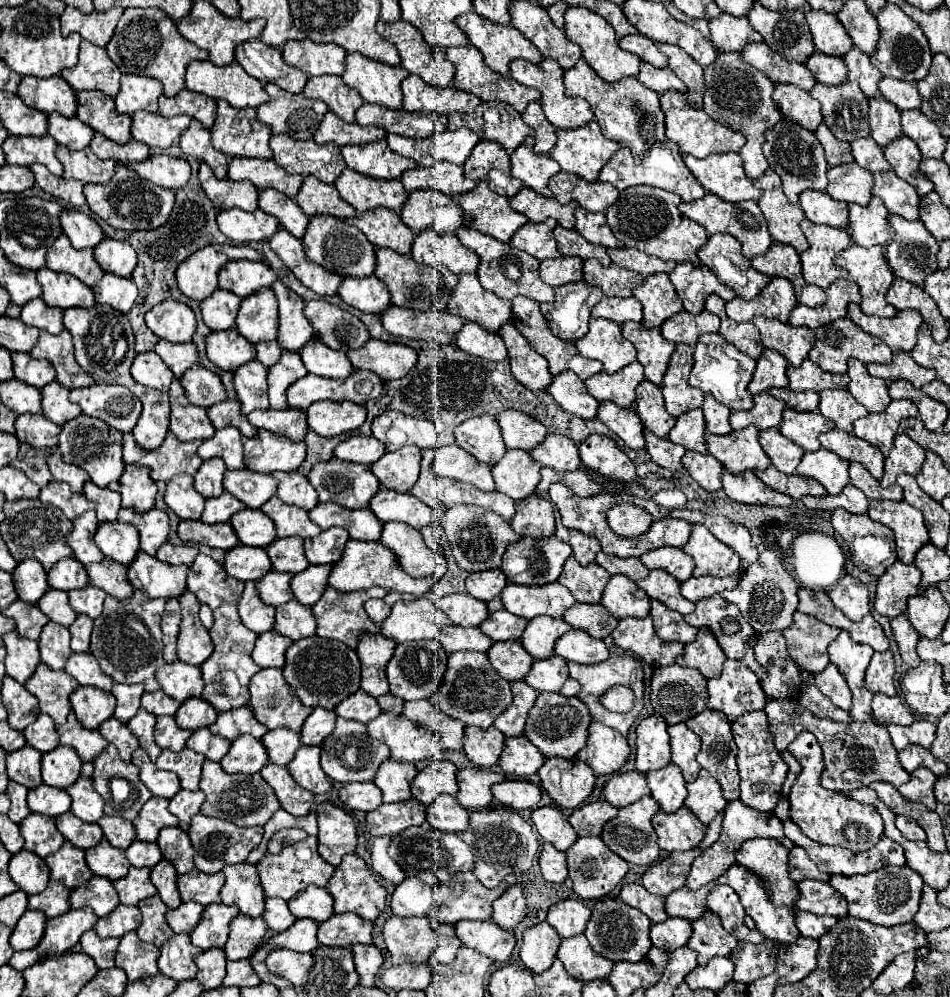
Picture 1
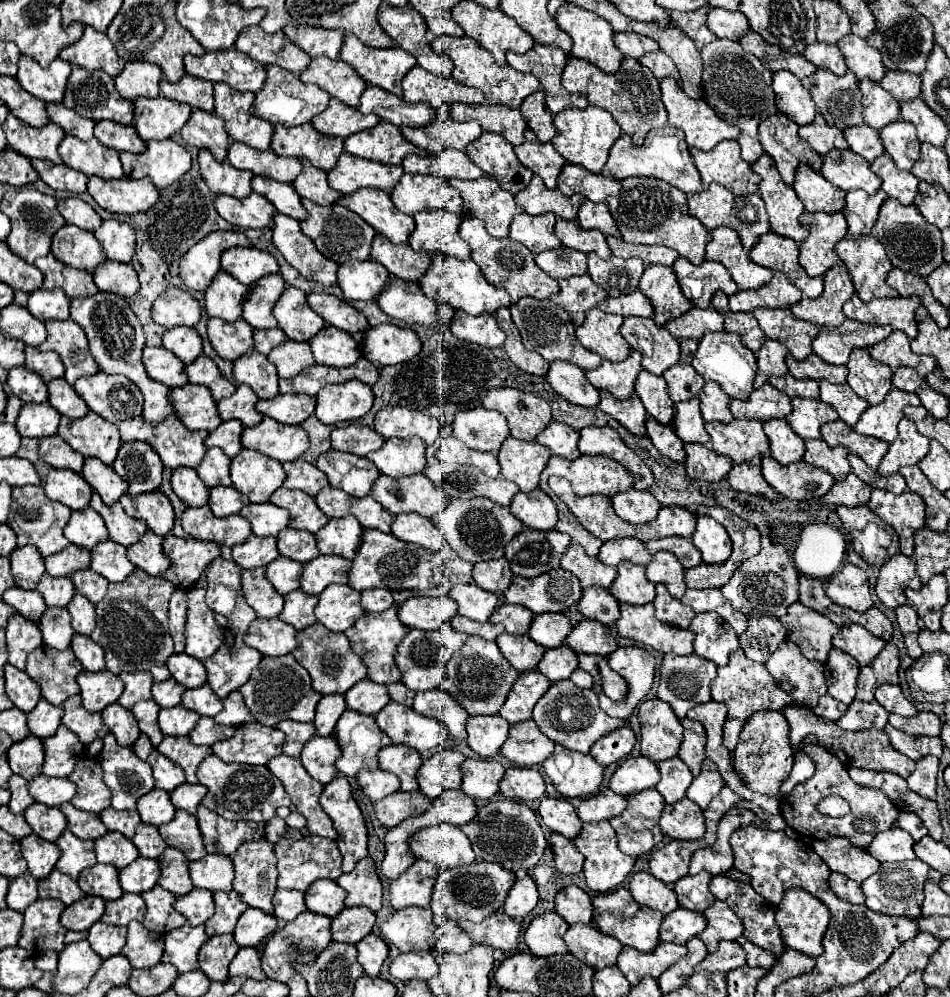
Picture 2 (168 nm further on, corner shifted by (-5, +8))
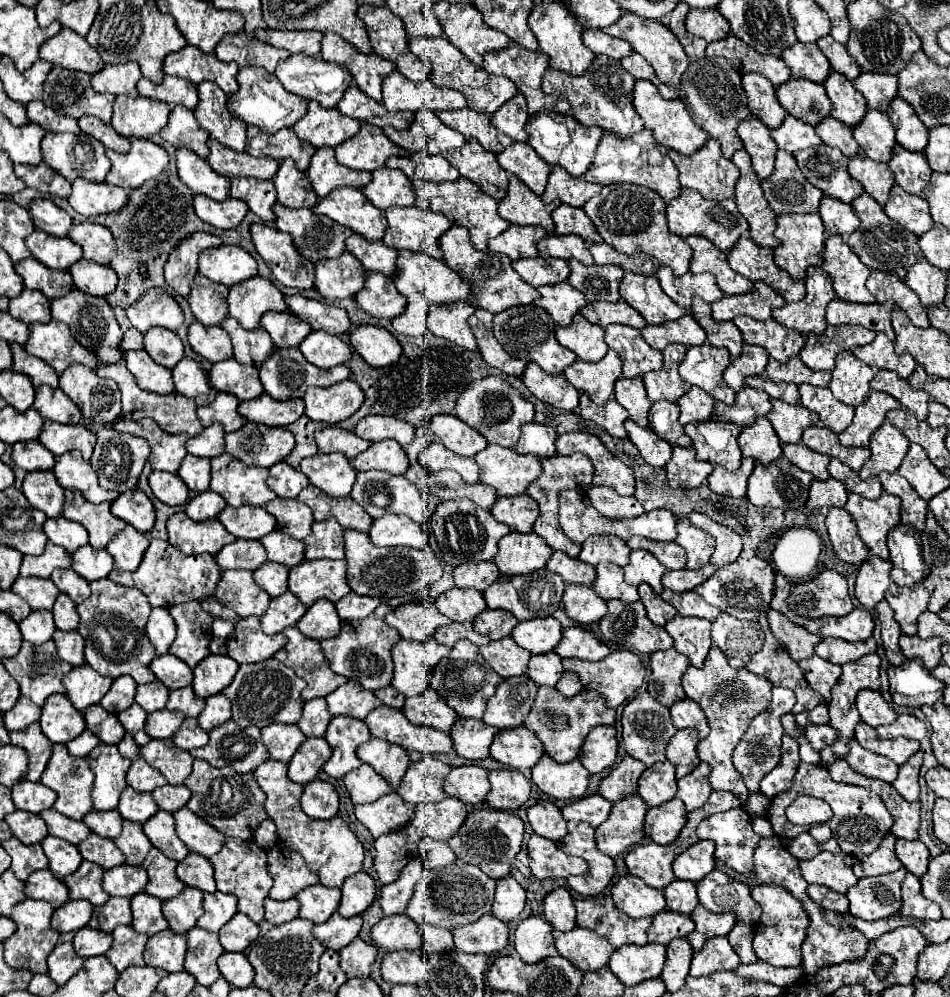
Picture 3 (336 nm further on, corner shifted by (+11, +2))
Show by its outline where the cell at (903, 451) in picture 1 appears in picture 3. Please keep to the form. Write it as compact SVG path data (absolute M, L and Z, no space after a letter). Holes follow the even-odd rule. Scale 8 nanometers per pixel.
M884 422L878 430L874 430L870 438L870 452L872 456L864 462L858 476L862 480L868 480L872 476L878 476L880 472L896 472L902 464L902 458L906 456L910 442L908 438L890 422Z

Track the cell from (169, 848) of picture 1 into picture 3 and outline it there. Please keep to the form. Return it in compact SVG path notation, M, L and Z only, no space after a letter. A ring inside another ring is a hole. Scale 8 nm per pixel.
M158 810L156 816L152 816L148 822L144 822L144 834L150 838L150 842L160 848L168 858L174 858L176 862L184 860L188 856L188 848L184 842L176 836L174 816L168 812Z

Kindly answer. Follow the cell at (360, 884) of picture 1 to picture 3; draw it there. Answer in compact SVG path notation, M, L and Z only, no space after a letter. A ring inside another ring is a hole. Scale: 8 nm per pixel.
M366 872L352 874L342 884L342 900L338 912L344 918L362 914L376 898L376 884Z

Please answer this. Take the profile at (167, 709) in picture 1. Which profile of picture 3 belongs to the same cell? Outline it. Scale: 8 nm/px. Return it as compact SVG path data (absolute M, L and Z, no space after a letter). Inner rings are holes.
M154 680L150 684L138 686L136 692L136 702L146 710L146 712L156 712L166 708L168 702L168 688L160 684L160 680Z

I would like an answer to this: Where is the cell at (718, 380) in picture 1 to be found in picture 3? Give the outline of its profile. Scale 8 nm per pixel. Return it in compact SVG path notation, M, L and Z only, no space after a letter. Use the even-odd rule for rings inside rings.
M708 344L692 346L680 364L680 376L702 390L706 390L714 400L732 404L736 392L724 382L722 374L730 364L730 354L724 348L714 348Z

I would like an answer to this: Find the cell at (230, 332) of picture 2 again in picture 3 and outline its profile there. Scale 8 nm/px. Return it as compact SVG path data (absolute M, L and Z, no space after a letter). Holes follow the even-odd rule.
M192 322L188 328L188 344L200 356L210 362L220 362L232 356L232 344L220 326L204 328L200 322Z

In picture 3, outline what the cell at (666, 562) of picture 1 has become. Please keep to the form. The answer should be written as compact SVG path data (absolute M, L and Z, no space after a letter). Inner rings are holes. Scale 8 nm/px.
M634 536L634 538L628 538L628 546L632 550L644 548L644 550L652 552L658 558L658 562L662 562L668 570L686 566L686 554L684 554L682 546L678 546L676 542L656 542L656 540L648 540L644 536Z

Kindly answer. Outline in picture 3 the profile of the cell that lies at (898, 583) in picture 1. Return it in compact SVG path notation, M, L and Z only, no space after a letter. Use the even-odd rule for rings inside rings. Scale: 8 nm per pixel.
M868 556L860 568L856 578L856 598L862 602L864 608L872 610L894 586L890 580L892 564L890 560L882 560L876 556Z

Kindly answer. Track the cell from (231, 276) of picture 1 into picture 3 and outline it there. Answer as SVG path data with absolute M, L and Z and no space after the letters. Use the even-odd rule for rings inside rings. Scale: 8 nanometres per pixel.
M228 244L204 250L198 260L198 272L224 286L234 286L258 274L256 260L240 246Z

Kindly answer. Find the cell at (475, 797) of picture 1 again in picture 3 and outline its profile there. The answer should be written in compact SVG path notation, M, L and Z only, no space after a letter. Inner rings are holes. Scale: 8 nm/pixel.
M476 764L452 768L444 782L444 792L448 796L462 800L464 804L470 804L470 806L482 804L486 794L490 792L488 770L480 768Z

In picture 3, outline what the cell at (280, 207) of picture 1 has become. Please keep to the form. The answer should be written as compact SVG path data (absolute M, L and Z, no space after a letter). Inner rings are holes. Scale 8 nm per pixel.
M232 178L230 196L244 200L248 208L260 216L266 224L274 222L272 204L276 202L276 188L272 180L256 180L256 178Z

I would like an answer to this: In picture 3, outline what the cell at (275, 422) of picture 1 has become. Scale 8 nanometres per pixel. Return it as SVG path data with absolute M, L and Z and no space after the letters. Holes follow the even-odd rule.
M262 394L254 400L240 402L238 412L240 412L240 416L244 416L250 422L286 428L288 424L296 422L304 414L304 402L302 400L278 402L278 400L270 398L268 394Z

